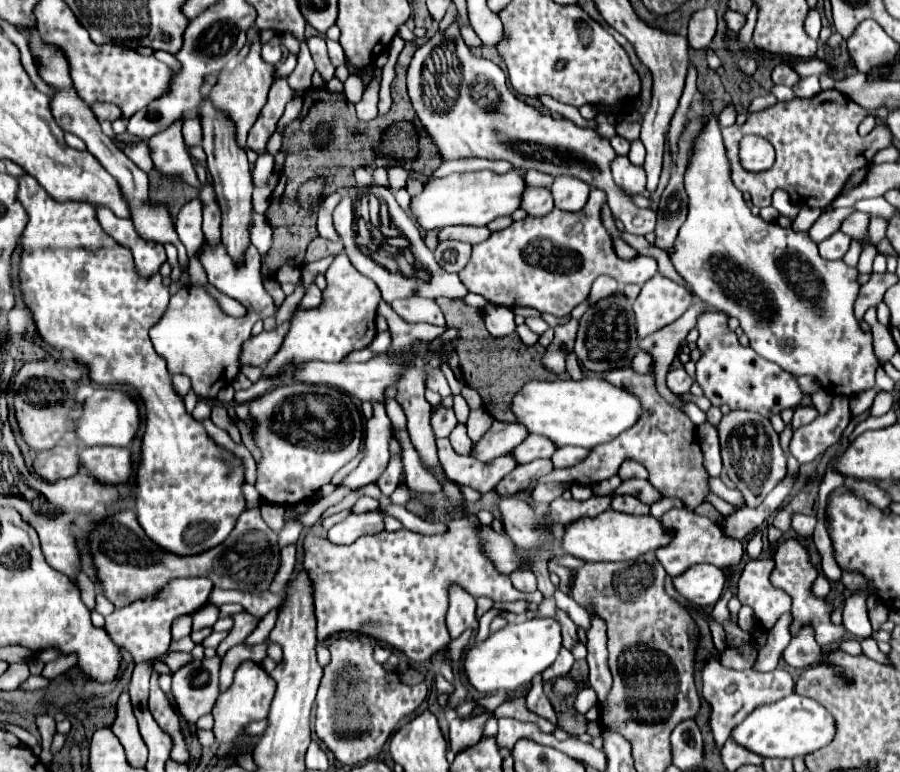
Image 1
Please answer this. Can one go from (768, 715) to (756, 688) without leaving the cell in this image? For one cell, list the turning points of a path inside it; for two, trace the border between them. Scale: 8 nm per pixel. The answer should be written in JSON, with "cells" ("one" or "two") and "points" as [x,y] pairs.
{"cells":"two","points":[[731,736],[732,731],[744,719],[747,719],[748,715],[752,714],[752,711],[755,711],[758,707],[775,703],[794,692]]}

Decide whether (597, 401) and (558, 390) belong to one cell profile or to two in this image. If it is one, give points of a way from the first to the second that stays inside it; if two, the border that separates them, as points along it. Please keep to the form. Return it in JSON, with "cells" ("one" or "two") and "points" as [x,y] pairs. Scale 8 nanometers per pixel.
{"cells":"one","points":[[592,402]]}

